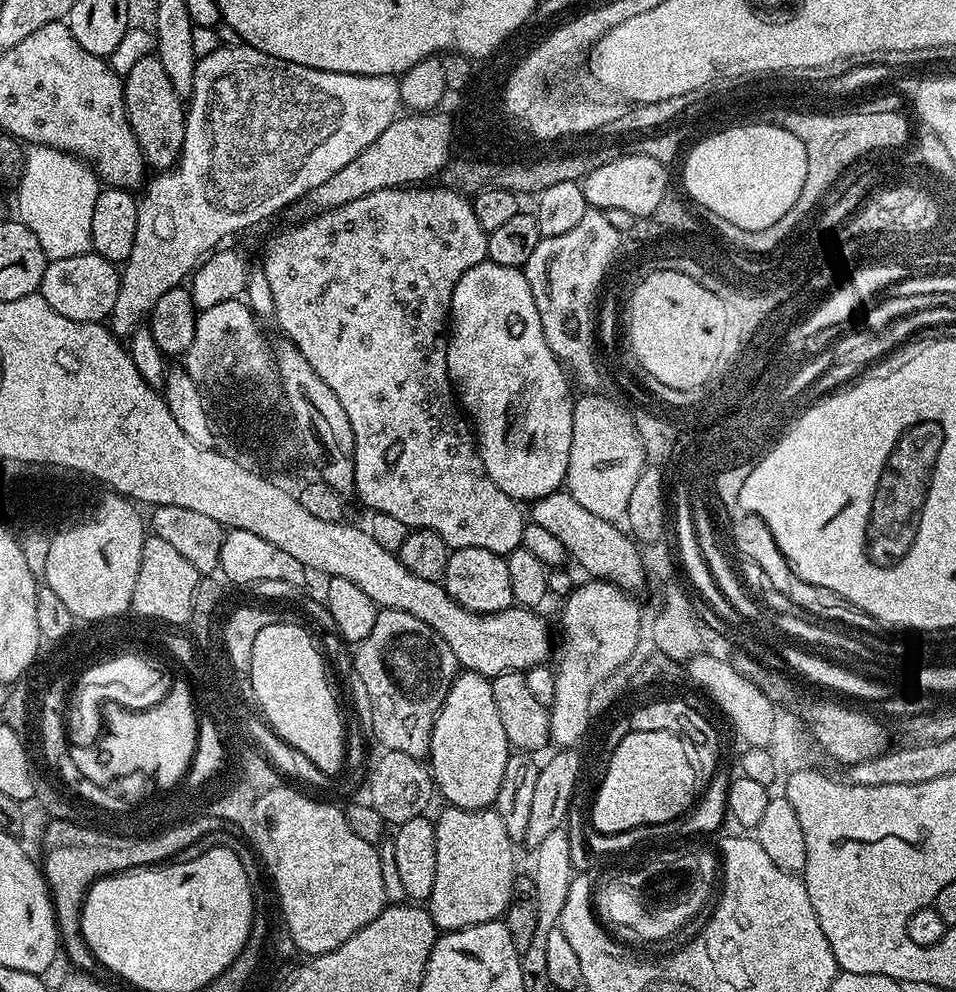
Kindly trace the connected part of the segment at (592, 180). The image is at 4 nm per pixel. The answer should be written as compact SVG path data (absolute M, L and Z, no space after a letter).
M621 154L617 160L605 159L602 166L584 177L582 187L593 209L627 210L638 218L650 217L658 210L663 196L670 192L668 171L666 165L654 158Z

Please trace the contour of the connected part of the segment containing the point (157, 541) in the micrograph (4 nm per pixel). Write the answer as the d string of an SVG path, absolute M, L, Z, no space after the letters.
M149 535L142 546L142 562L138 566L138 582L134 582L131 611L137 617L144 617L160 624L162 622L164 624L187 625L191 618L195 588L201 577L201 573L196 572L194 566L190 566L190 562L186 562L186 558L182 558L182 554L178 554L178 550L174 550L174 546L169 546L162 538Z

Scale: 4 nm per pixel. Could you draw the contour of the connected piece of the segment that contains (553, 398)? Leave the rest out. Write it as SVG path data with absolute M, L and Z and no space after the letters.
M489 259L466 270L462 274L462 278L458 278L458 286L454 286L450 320L448 376L452 379L452 387L467 419L474 425L474 435L478 441L480 457L486 466L486 474L490 474L490 478L496 483L498 490L502 490L517 502L531 502L542 499L551 492L561 491L568 479L568 467L570 466L570 438L574 434L574 418L572 417L574 395L572 396L572 388L568 385L569 373L566 371L565 365L557 360L546 342L542 330L542 318L538 318L538 306L534 306L534 294L530 294L530 286L526 282L523 271L495 264L493 260Z

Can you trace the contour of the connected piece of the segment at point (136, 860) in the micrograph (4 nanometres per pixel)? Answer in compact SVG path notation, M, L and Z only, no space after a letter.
M218 817L199 818L200 824L184 824L184 828L176 828L176 832L168 832L168 836L160 836L160 840L152 840L148 848L138 848L140 852L124 852L112 856L98 856L98 854L78 854L78 850L60 850L52 853L49 862L43 862L42 871L44 883L52 898L52 906L56 909L56 930L60 933L62 952L77 964L79 971L84 974L96 974L101 971L102 965L84 937L82 930L82 914L84 913L84 900L93 884L104 876L115 876L118 872L126 872L134 868L147 868L149 865L159 866L171 861L181 850L198 842L202 834L225 831L226 821Z

